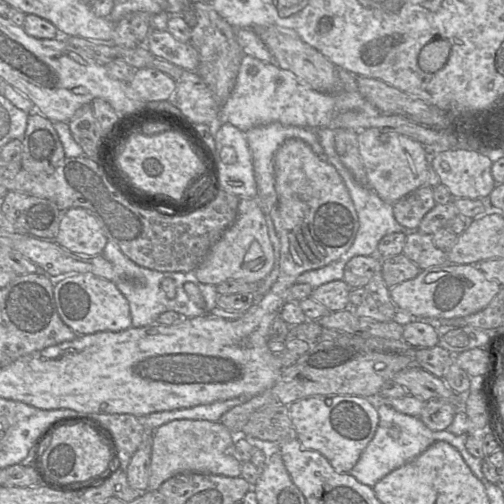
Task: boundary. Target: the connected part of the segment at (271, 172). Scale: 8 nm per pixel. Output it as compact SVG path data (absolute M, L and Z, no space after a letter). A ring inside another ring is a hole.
M274 122L266 125L254 127L245 132L245 137L252 156L252 163L254 168L254 175L257 185L257 201L266 218L267 213L270 213L271 219L274 223L276 233L280 232L280 222L277 215L276 204L276 186L275 186L275 169L274 169L274 155L277 149L283 142L289 138L299 138L307 143L313 152L322 160L326 160L326 155L323 147L319 143L316 129L288 126L279 122Z

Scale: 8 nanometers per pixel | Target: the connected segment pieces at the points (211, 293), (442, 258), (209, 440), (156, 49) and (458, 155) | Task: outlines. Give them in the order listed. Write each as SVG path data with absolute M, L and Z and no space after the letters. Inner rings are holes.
M108 241L102 255L110 263L113 264L119 278L115 285L117 289L127 299L130 307L131 322L135 328L144 327L157 322L158 317L167 311L175 311L184 318L194 318L198 316L206 316L211 310L217 307L218 293L215 285L201 283L195 271L189 272L160 272L141 267L125 256L118 245L112 241ZM170 277L174 279L176 284L176 295L169 299L161 288L161 282L164 278ZM187 282L194 283L205 299L204 306L198 306L188 296L184 289Z
M419 231L407 232L402 253L421 270L448 263L447 253L434 245L432 235Z
M173 420L155 429L152 436L148 491L157 491L166 480L180 473L240 477L241 462L234 451L236 437L220 422L207 420Z
M151 30L145 45L155 56L181 67L184 70L196 71L199 65L199 54L190 42L177 40L168 30Z
M440 149L432 166L453 199L487 199L496 186L491 173L493 157L473 149Z

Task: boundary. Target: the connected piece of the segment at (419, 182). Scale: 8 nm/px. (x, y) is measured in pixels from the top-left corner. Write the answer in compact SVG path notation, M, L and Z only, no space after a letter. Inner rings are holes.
M368 128L358 131L358 148L368 187L384 202L394 204L428 184L425 146L420 142L395 132L381 132L376 128Z

